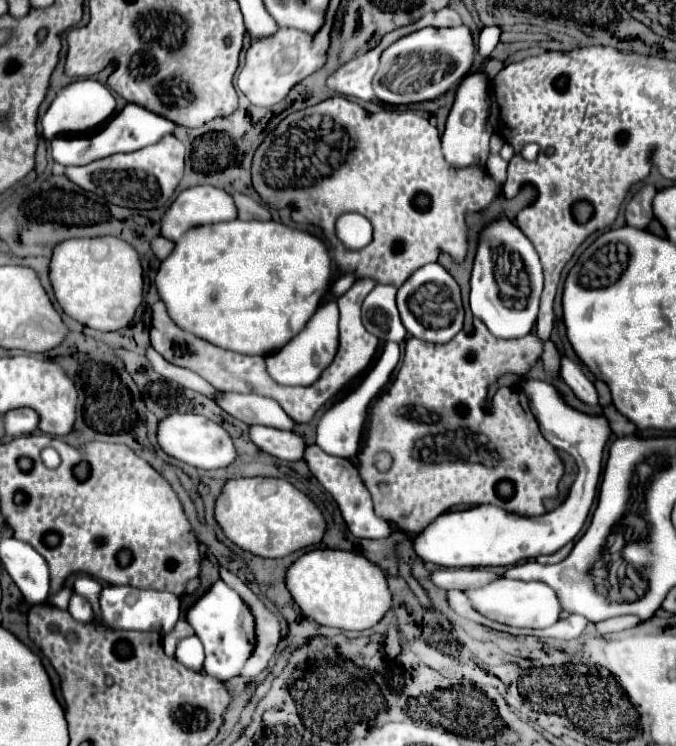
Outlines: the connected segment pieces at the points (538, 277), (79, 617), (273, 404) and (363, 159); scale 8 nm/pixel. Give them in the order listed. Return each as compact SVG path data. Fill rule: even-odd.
M499 219L485 227L479 237L479 247L471 273L471 311L487 329L501 339L527 335L539 313L539 297L543 291L543 271L533 243L517 225Z
M75 591L72 592L68 611L75 620L82 623L89 623L89 621L95 619L95 617L93 617L91 603L89 603L85 597L78 595Z
M221 393L217 405L229 415L245 421L247 425L267 425L285 431L293 431L295 421L283 413L281 405L269 397L261 395L241 395L241 393Z
M345 97L325 99L319 105L291 113L283 119L255 151L251 175L253 187L269 207L291 207L291 219L295 223L319 225L323 229L341 273L355 271L357 277L371 277L395 287L401 287L419 267L435 263L439 251L449 253L455 263L463 263L469 245L465 213L469 209L483 211L497 199L497 185L485 167L471 165L465 169L453 169L447 165L441 151L439 131L425 117L413 111L367 113L361 105ZM417 195L425 195L429 199L425 209L415 203ZM343 213L361 213L371 221L373 241L367 247L351 251L339 243L335 235L335 221Z

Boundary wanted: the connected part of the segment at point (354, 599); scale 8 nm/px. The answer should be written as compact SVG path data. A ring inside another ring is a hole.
M315 549L305 553L289 567L287 589L305 617L313 617L319 625L343 631L371 629L391 609L391 591L387 587L385 571L367 557L351 551ZM331 609L335 613L331 613Z

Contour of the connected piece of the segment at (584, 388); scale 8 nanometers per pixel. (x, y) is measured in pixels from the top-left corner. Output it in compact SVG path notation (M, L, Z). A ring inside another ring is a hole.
M563 357L561 359L561 377L565 379L565 383L573 389L573 393L587 405L597 405L597 389L595 385L587 379L587 375L581 371L581 367L569 359Z

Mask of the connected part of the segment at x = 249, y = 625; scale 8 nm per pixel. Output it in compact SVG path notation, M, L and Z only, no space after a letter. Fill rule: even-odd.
M221 579L187 611L187 621L195 629L195 635L207 647L207 661L205 673L211 677L219 677L223 681L237 677L245 665L245 661L253 653L255 645L255 621L249 613L245 601L241 601L239 593L233 591Z

